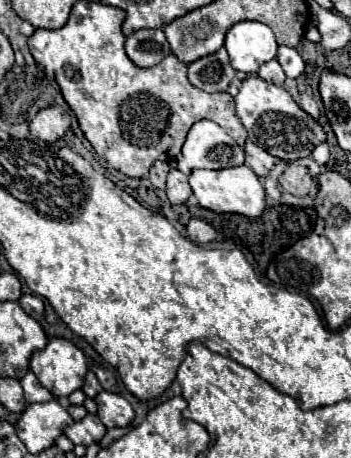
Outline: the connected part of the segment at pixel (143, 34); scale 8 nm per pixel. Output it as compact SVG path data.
M141 29L127 37L125 51L135 65L153 67L171 53L171 47L161 29Z

